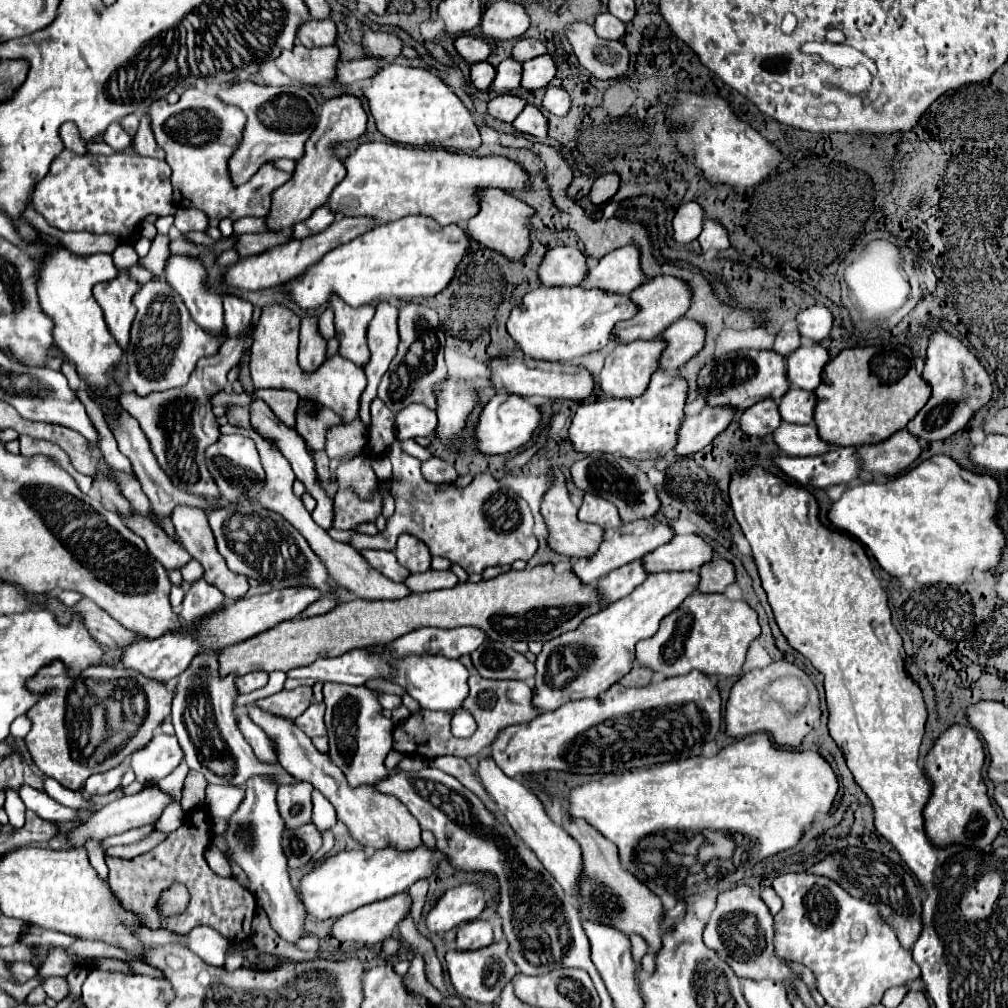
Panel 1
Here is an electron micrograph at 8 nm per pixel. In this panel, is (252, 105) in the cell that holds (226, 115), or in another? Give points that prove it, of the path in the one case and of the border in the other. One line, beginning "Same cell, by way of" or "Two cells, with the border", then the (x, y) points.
Two cells, with the border (215, 91), (221, 101), (240, 107), (246, 115), (243, 140), (240, 142), (239, 148), (233, 153), (231, 159), (229, 159), (229, 170)

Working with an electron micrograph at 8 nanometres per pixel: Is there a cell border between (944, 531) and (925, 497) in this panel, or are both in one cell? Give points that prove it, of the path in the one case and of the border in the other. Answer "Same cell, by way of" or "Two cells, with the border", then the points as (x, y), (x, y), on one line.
Same cell, by way of (927, 515)

